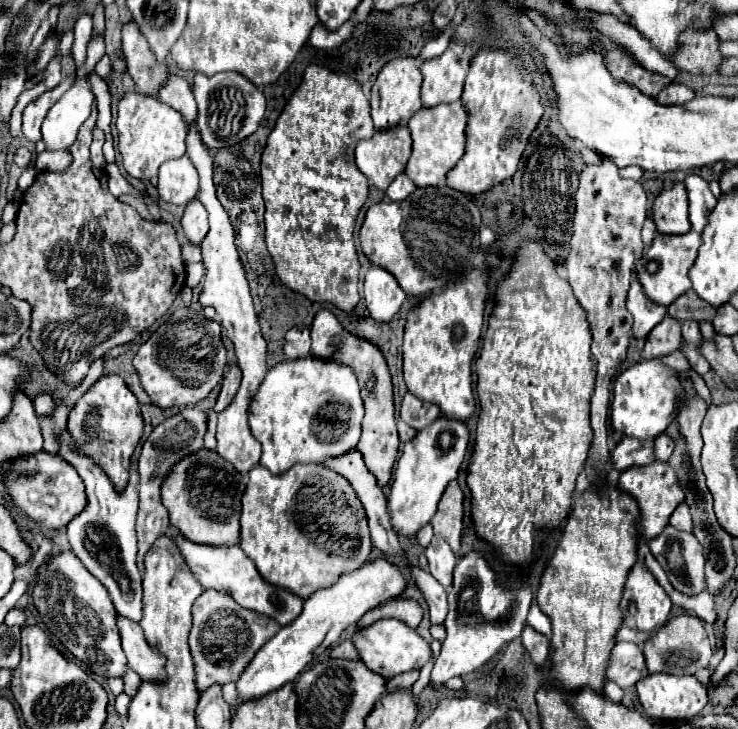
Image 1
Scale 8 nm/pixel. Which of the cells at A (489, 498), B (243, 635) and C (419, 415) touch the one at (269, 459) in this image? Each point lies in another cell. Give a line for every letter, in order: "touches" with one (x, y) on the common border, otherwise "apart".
A: apart
B: apart
C: apart

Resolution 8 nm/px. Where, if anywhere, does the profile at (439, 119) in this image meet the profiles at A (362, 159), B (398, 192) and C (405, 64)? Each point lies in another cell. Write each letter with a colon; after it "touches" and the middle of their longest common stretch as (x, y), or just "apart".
A: touches (411, 147)
B: touches (410, 179)
C: touches (413, 115)

